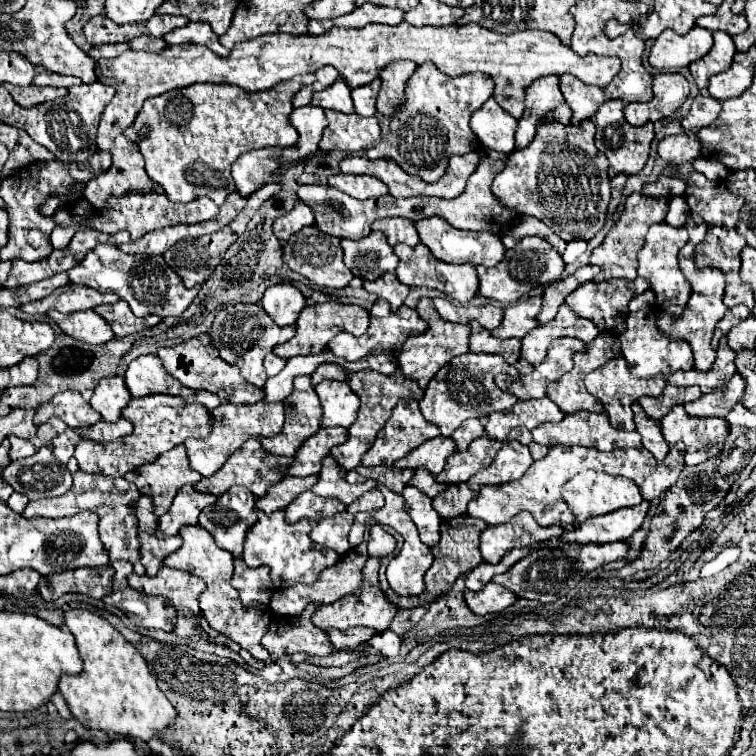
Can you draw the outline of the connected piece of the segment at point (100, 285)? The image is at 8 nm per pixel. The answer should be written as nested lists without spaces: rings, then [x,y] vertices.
[[[97,245],[77,267],[67,271],[67,275],[71,283],[87,285],[103,293],[117,293],[129,303],[137,317],[145,317],[149,313],[159,317],[179,317],[201,289],[199,285],[187,289],[181,279],[177,279],[177,273],[169,269],[163,255],[127,255],[115,245]]]

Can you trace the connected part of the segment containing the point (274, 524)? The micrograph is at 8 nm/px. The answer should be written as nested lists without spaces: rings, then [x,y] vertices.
[[[259,511],[257,517],[259,517],[257,523],[247,531],[243,559],[249,567],[261,567],[261,565],[271,567],[269,575],[275,583],[289,585],[289,583],[301,581],[301,579],[309,579],[309,583],[313,583],[321,569],[337,563],[339,555],[333,549],[327,549],[327,547],[319,549],[315,545],[315,541],[309,537],[309,533],[315,525],[311,519],[301,519],[295,525],[289,525],[289,523],[285,523],[281,511],[275,511],[271,515],[265,515],[263,511]]]

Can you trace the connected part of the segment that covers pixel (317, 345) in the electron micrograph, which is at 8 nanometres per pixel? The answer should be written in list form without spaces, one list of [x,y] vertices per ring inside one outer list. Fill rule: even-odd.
[[[329,301],[329,303],[315,303],[315,305],[309,305],[301,311],[297,323],[295,323],[295,337],[277,345],[273,349],[275,355],[279,357],[295,357],[295,355],[317,355],[321,351],[327,349],[327,343],[341,331],[347,331],[355,337],[363,335],[369,327],[369,315],[363,307],[359,305],[343,305],[343,303],[335,303],[335,301]]]

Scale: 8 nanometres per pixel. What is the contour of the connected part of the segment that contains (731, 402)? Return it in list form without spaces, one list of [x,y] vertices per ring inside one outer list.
[[[735,375],[727,387],[715,391],[715,395],[703,395],[701,399],[687,403],[685,411],[693,417],[727,417],[727,413],[739,403],[745,389],[745,381]]]

